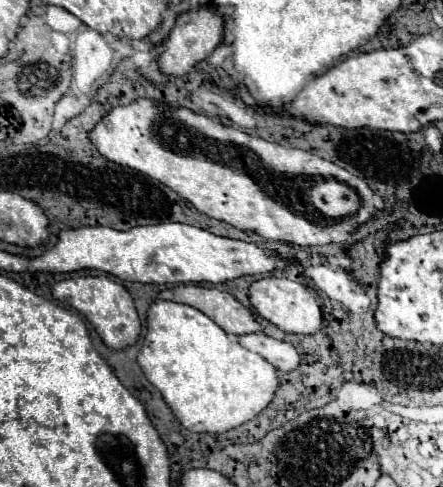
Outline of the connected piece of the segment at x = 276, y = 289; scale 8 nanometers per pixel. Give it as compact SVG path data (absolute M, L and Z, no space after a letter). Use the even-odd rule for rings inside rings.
M275 276L255 280L249 286L249 300L261 318L275 324L279 330L283 330L287 334L305 336L305 334L315 334L321 328L319 304L317 304L313 292L299 282L291 282L287 278L275 278Z

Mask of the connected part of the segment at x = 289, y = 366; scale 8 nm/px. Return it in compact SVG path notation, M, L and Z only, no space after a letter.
M243 334L243 336L239 336L239 344L243 348L263 356L279 372L295 370L299 366L299 360L301 360L293 344L269 338L265 334Z

